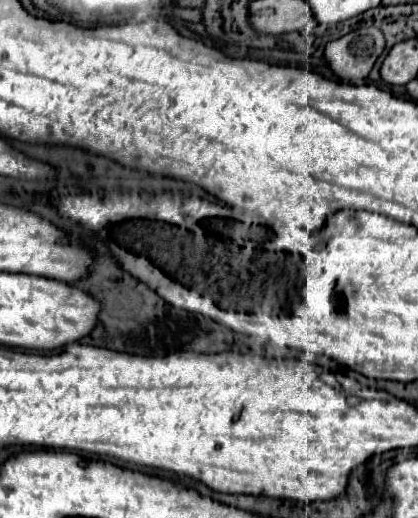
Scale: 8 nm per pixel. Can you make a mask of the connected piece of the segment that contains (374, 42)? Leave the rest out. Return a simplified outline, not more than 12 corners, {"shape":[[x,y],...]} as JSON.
{"shape":[[377,27],[325,47],[341,79],[365,79],[385,49]]}

